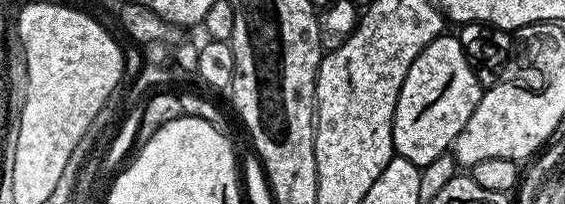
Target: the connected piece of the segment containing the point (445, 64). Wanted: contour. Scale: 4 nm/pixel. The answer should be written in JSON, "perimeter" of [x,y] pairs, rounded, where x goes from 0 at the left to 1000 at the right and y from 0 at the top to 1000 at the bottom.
{"perimeter":[[[796,157],[779,167],[735,279],[717,373],[717,412],[710,412],[699,583],[692,593],[699,755],[747,824],[773,784],[773,765],[793,750],[816,627],[823,627],[830,569],[837,569],[837,529],[844,529],[855,451],[857,426],[848,417],[848,377],[842,373],[841,338],[834,328],[834,299],[827,284],[821,211],[812,211]]]}

